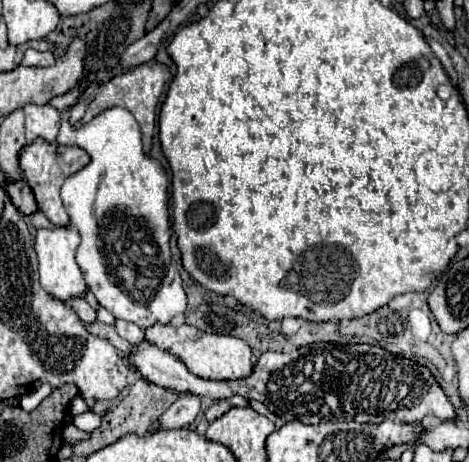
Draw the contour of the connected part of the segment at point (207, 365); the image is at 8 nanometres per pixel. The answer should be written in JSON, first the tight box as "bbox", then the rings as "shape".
{"bbox":[144,323,254,379],"shape":[[[154,323],[154,327],[144,329],[146,341],[156,345],[162,351],[168,351],[176,355],[190,373],[202,377],[202,379],[242,379],[250,375],[254,369],[252,365],[252,351],[246,341],[232,337],[232,335],[216,335],[216,333],[204,333],[192,325],[160,325]]]}

